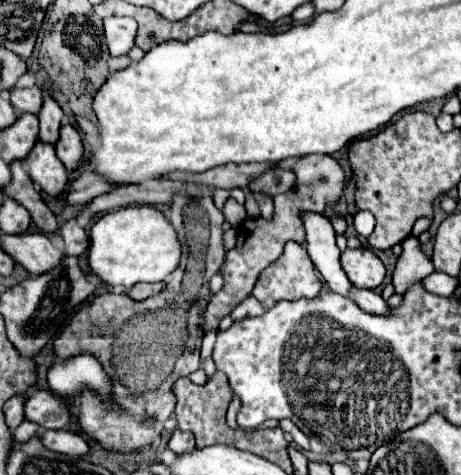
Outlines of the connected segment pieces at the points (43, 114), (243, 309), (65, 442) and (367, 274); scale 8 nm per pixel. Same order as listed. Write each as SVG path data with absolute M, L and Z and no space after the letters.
M46 96L44 104L42 104L40 112L38 112L38 118L40 118L40 140L42 142L56 144L62 116L64 116L64 112L62 112L60 104L52 96Z
M248 296L242 304L238 304L234 310L232 310L232 320L234 322L238 322L238 320L242 320L242 318L246 318L246 316L260 316L260 314L264 314L264 308L262 308L262 304L254 298L254 296Z
M46 430L40 436L42 444L48 450L60 452L60 454L68 454L68 456L82 456L88 452L88 444L82 436L66 432L66 430Z
M368 246L346 248L342 252L342 268L356 288L376 288L384 280L384 264Z

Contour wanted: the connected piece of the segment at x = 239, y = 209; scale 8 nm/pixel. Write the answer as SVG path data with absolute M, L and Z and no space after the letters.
M228 198L226 204L224 204L224 218L226 218L234 228L238 228L238 226L246 220L244 206L240 206L234 198Z

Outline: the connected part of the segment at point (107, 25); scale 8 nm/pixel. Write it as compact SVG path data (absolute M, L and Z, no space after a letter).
M106 18L104 20L104 36L112 56L128 54L134 46L136 36L136 20L132 18Z

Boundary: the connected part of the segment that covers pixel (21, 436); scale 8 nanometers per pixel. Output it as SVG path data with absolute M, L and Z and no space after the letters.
M24 420L14 432L12 432L12 436L14 436L14 440L16 442L26 442L28 438L32 438L32 436L36 436L38 434L38 426L36 424L32 424L32 422L28 422L28 420Z

